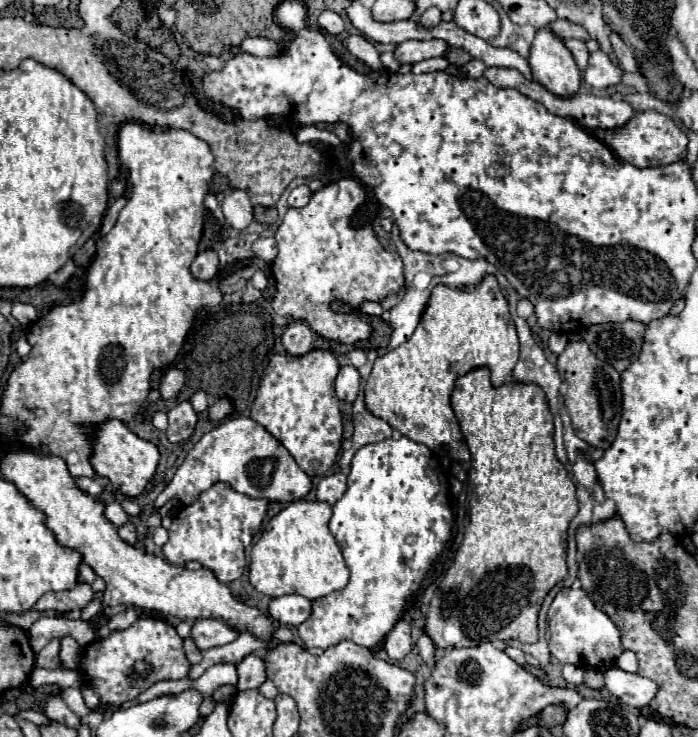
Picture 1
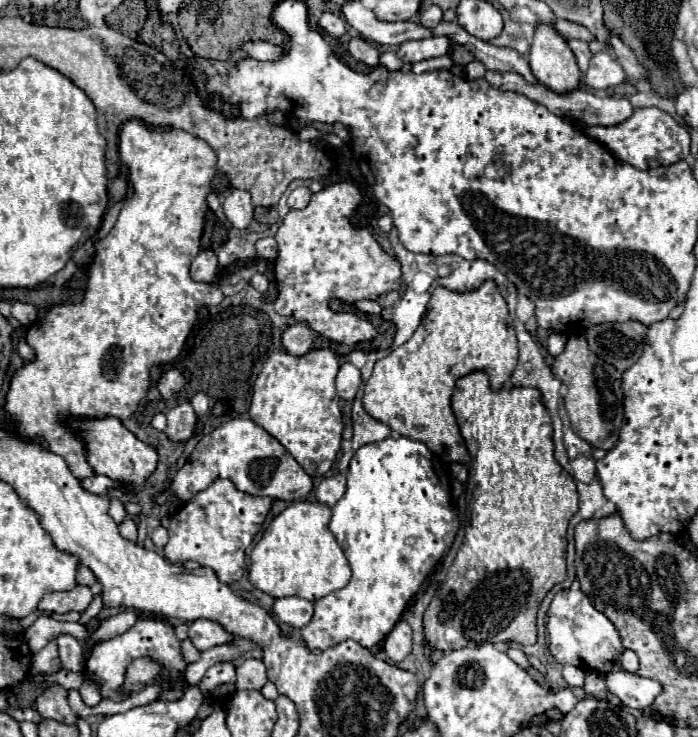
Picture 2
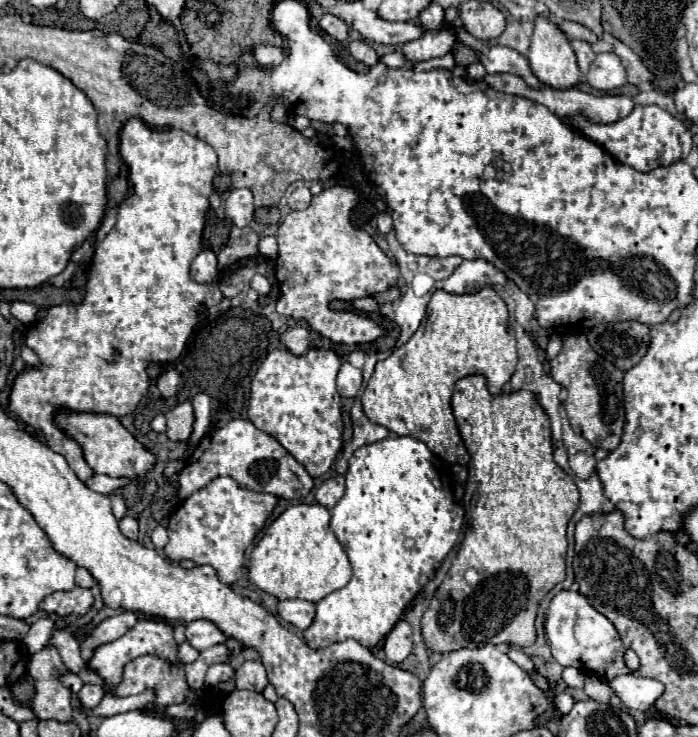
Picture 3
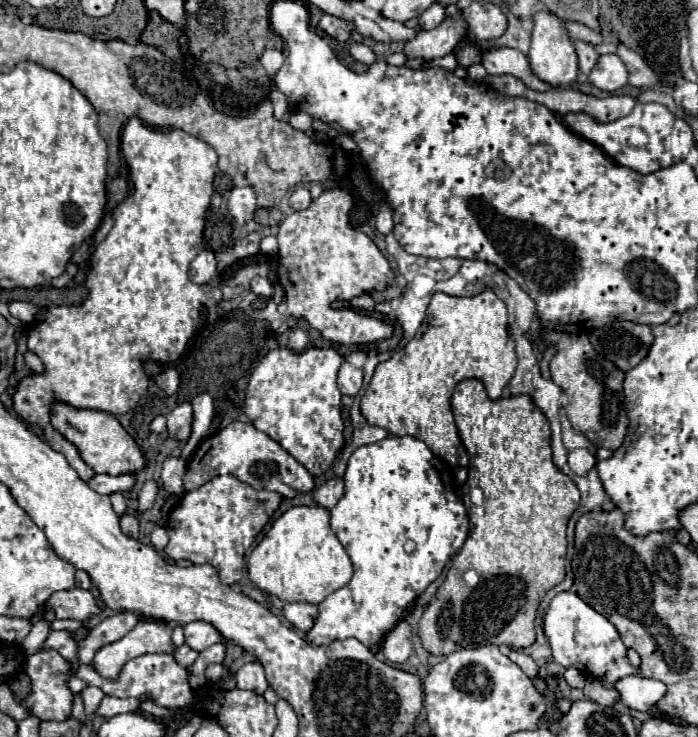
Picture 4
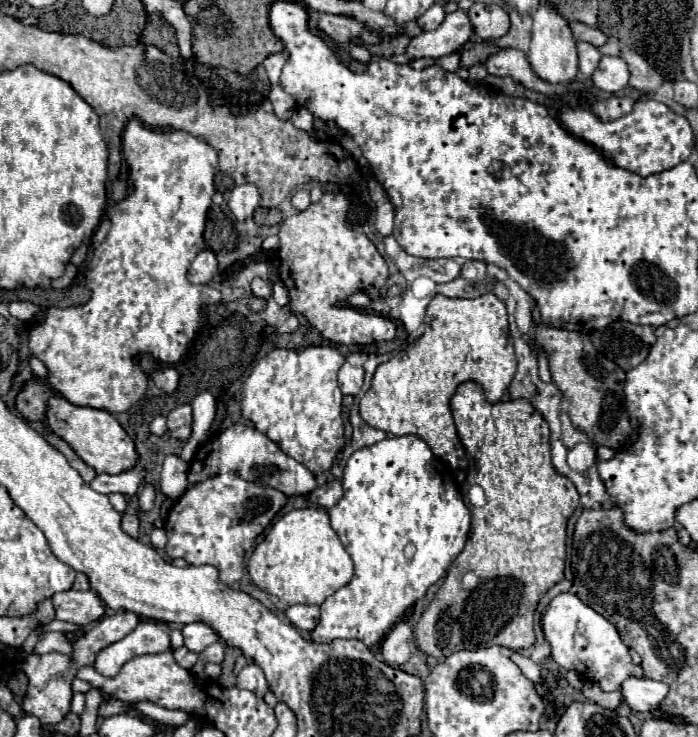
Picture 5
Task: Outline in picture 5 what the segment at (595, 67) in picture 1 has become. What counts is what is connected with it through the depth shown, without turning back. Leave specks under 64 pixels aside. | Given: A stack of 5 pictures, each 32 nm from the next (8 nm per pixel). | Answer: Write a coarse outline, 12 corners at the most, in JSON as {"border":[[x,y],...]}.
{"border":[[604,56],[592,74],[594,86],[606,92],[626,88],[628,64]]}

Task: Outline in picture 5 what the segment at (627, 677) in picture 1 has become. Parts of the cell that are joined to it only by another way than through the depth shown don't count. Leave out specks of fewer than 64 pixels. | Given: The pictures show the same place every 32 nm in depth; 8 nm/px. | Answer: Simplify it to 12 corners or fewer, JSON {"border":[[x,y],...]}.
{"border":[[628,678],[624,702],[652,712],[668,696],[668,686],[650,678]]}

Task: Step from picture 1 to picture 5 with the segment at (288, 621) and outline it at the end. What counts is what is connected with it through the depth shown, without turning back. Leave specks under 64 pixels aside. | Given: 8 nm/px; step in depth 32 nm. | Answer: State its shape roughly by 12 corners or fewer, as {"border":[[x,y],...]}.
{"border":[[296,604],[286,616],[298,630],[312,632],[320,606]]}

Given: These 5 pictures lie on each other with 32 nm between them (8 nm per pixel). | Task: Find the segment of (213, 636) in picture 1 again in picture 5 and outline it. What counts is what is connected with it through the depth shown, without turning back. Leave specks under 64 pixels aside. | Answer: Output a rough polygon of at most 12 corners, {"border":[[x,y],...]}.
{"border":[[202,622],[186,624],[184,646],[202,652],[218,642],[216,632]]}

